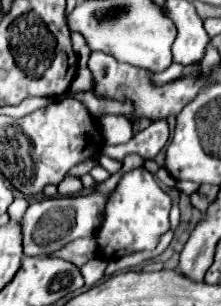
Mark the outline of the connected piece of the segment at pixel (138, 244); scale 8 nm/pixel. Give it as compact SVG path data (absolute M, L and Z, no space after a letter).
M138 168L126 172L120 178L118 186L114 188L112 198L108 200L104 226L100 226L96 234L100 256L106 260L116 260L138 250L152 250L158 242L158 236L170 228L168 226L170 206L172 206L170 196L158 186L158 182L148 170Z

